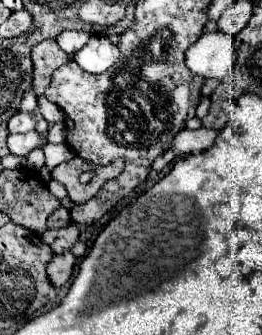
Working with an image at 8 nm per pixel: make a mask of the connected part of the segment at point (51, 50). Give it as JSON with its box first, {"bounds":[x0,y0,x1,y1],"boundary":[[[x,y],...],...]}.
{"bounds":[32,39,70,95],"boundary":[[[54,39],[42,41],[32,49],[32,63],[34,63],[34,83],[32,85],[34,85],[36,95],[42,95],[46,91],[46,87],[52,81],[52,73],[68,61],[70,61],[68,53],[64,53]]]}

